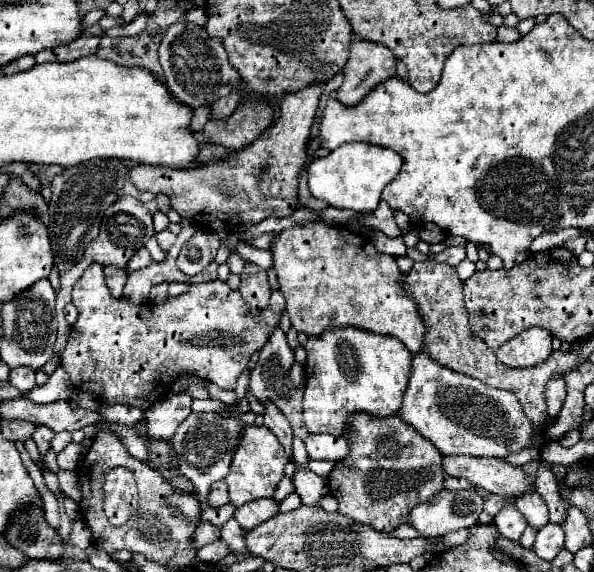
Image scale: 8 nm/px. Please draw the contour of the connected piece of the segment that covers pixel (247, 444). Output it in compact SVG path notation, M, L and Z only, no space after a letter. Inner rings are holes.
M244 425L240 431L240 443L236 447L236 453L230 463L230 473L226 475L228 491L230 491L230 503L234 507L240 507L248 501L260 499L260 497L272 497L276 491L276 485L284 477L284 467L288 463L288 455L276 435L272 435L264 425Z

